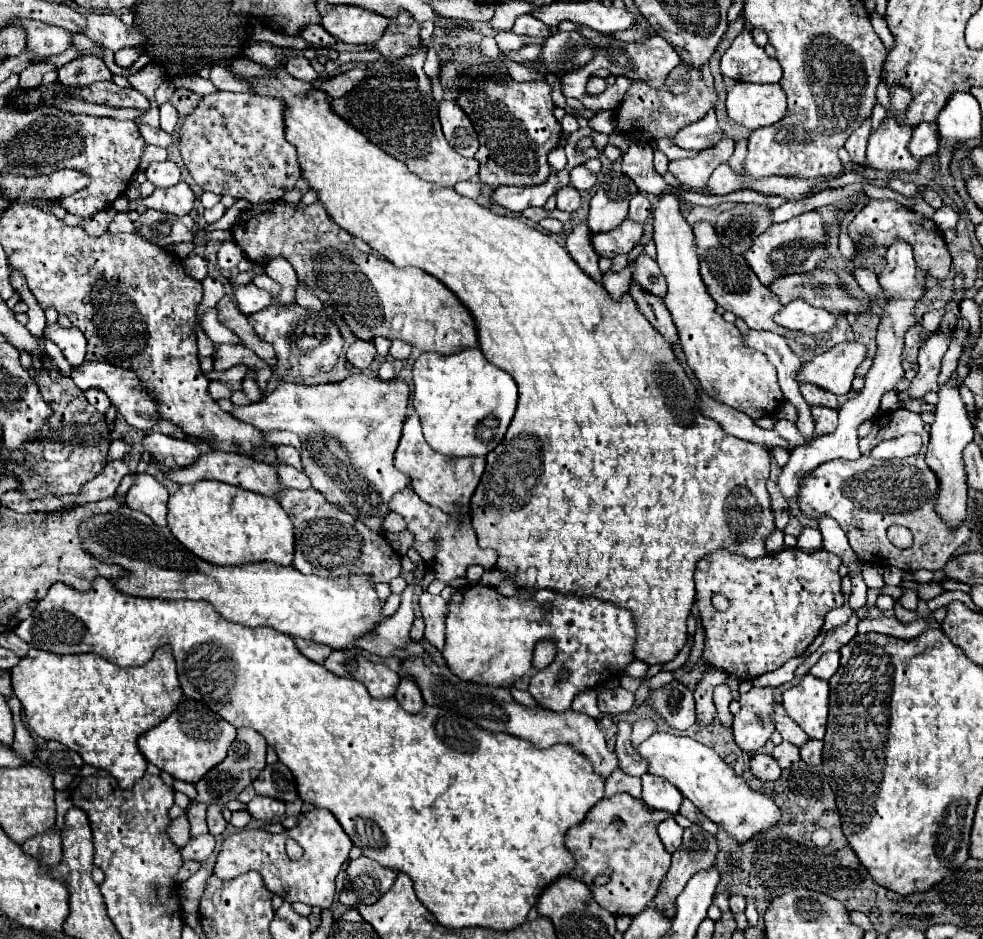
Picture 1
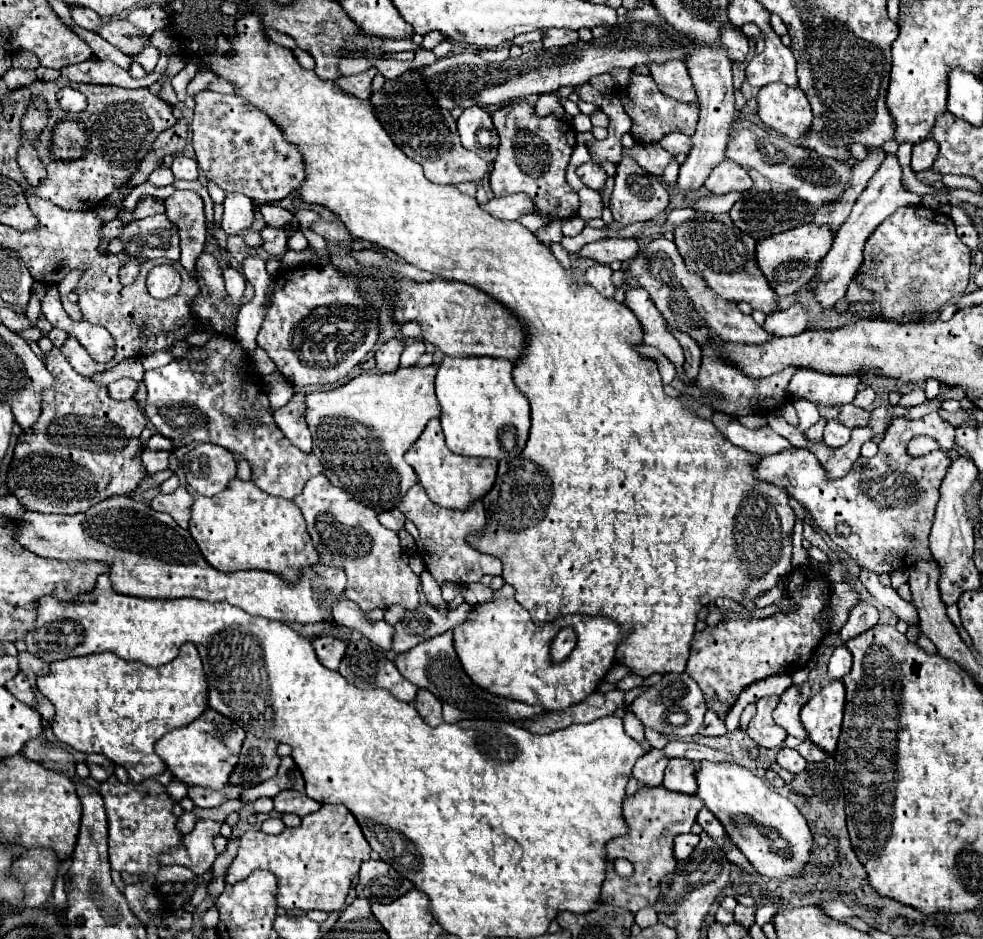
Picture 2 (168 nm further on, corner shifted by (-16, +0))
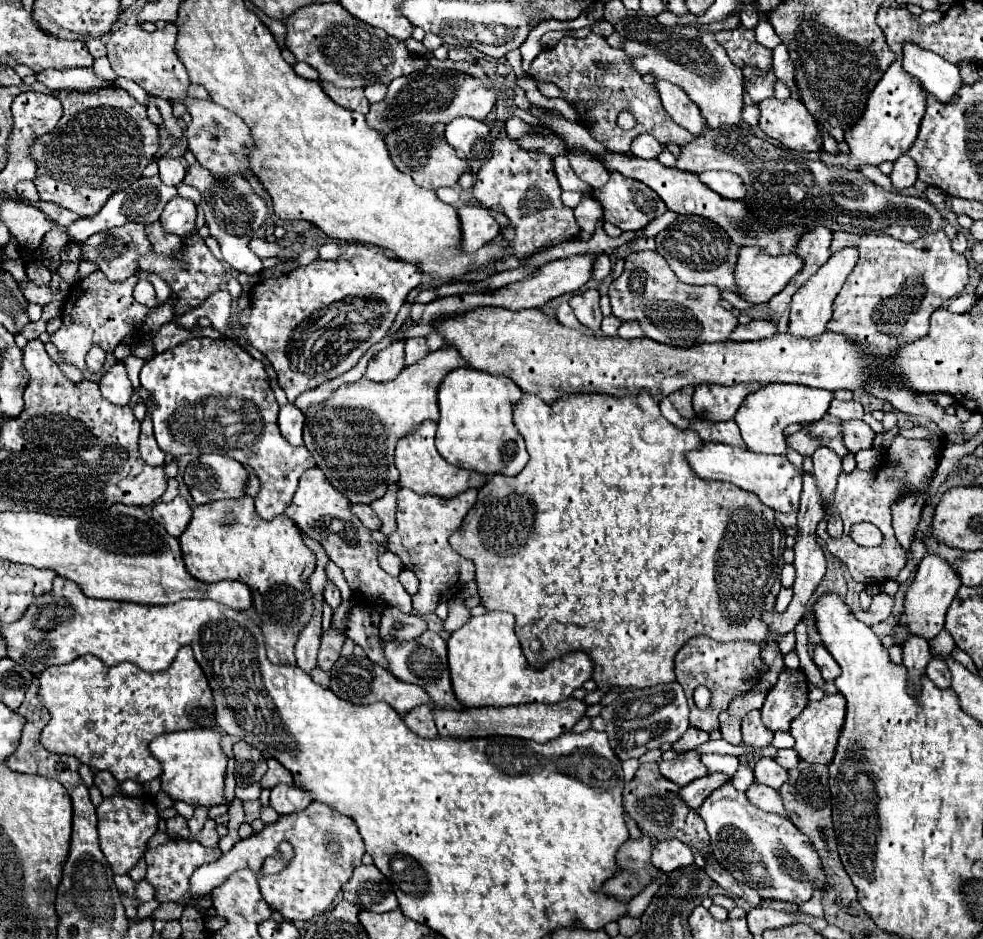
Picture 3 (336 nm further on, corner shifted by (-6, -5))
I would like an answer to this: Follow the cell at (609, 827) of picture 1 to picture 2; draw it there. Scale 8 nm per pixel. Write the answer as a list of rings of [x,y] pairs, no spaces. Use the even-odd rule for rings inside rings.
[[[642,787],[634,795],[626,797],[622,803],[622,815],[628,825],[628,833],[606,843],[606,879],[602,883],[600,899],[632,913],[644,907],[654,907],[660,897],[662,879],[670,875],[678,865],[674,857],[674,837],[678,833],[690,831],[702,807],[704,803],[698,795],[672,793],[664,787]],[[620,857],[628,859],[634,865],[634,875],[630,879],[622,879],[614,873],[612,863]]]

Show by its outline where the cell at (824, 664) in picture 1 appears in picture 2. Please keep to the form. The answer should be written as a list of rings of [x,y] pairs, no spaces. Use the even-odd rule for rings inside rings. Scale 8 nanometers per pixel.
[[[844,645],[836,647],[828,663],[828,677],[842,679],[846,673],[850,673],[850,667],[852,667],[852,653],[848,651],[848,647]]]

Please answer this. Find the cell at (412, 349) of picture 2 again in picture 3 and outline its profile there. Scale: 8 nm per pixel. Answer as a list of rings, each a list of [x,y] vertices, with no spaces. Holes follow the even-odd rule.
[[[410,338],[406,340],[406,364],[416,364],[428,354],[426,338]]]

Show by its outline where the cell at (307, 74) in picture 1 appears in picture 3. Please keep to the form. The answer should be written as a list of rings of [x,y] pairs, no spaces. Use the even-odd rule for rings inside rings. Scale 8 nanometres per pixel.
[[[310,4],[292,14],[286,22],[286,46],[296,60],[310,64],[318,70],[320,80],[332,82],[342,88],[366,88],[370,84],[390,84],[398,76],[412,74],[426,68],[426,60],[412,54],[406,44],[378,30],[336,4]]]

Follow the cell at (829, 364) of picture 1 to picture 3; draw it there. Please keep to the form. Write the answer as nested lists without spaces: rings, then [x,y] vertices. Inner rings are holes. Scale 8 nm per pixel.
[[[766,384],[758,392],[746,396],[746,402],[738,408],[734,422],[740,428],[742,440],[752,452],[760,454],[780,454],[786,456],[786,448],[782,448],[784,428],[790,424],[806,424],[820,420],[832,400],[832,392],[810,388],[802,384]]]

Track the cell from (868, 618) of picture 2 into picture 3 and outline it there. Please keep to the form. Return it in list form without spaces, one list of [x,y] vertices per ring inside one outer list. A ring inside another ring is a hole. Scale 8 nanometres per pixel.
[[[880,592],[878,596],[872,598],[872,604],[870,604],[870,610],[868,612],[862,612],[862,610],[856,610],[856,618],[860,618],[864,624],[872,626],[872,624],[878,624],[882,620],[886,620],[890,614],[892,614],[892,606],[894,606],[894,598],[888,596],[886,592]]]

